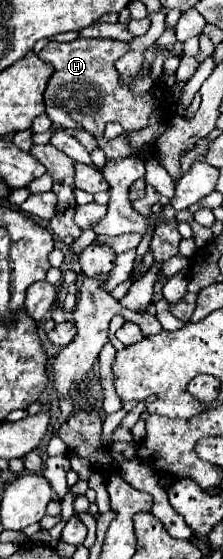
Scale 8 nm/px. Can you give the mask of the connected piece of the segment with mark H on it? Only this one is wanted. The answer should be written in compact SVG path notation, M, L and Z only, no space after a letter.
M77 38L73 42L49 42L41 52L39 58L53 66L53 74L47 82L47 90L43 94L47 116L53 120L53 124L59 124L67 130L81 128L91 132L99 146L105 150L107 160L117 160L131 154L131 146L127 142L127 136L121 134L113 138L111 142L105 140L103 132L109 122L119 122L125 132L141 130L147 126L149 114L153 110L159 110L165 120L171 120L169 114L173 114L173 104L167 100L165 90L153 86L151 92L143 96L133 96L129 86L119 84L119 74L115 70L115 62L129 50L127 42L119 40L103 40L103 38Z

